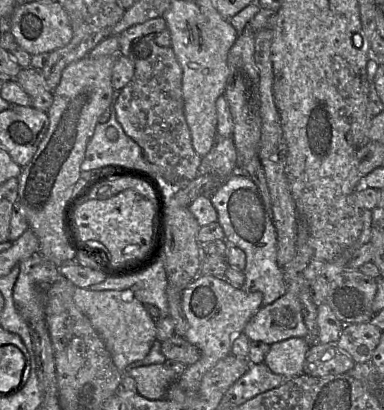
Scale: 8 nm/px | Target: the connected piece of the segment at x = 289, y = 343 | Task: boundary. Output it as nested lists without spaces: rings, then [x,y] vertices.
[[[292,337],[270,345],[264,363],[269,369],[287,378],[294,378],[304,373],[306,354],[312,342],[305,338]]]

